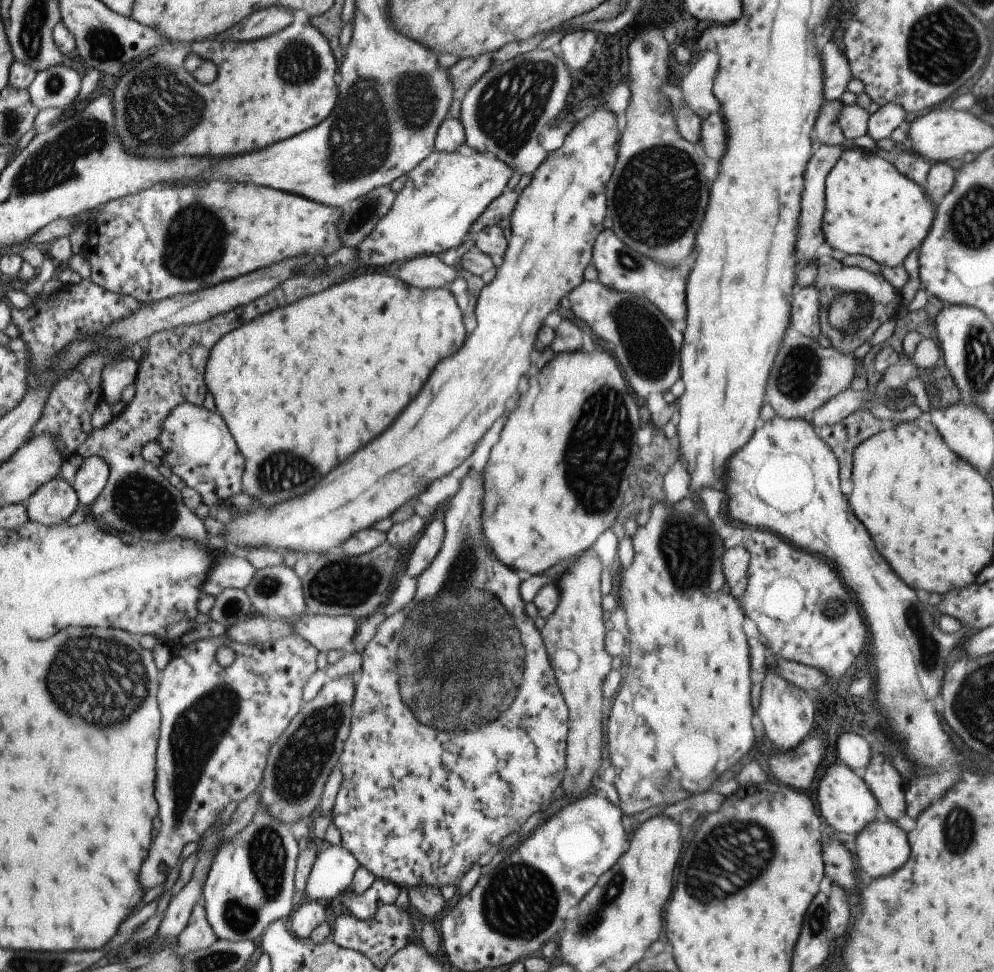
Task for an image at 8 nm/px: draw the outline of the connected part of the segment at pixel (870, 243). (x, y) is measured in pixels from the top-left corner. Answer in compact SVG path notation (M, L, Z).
M863 147L844 150L824 180L824 209L820 232L824 242L846 255L863 255L881 267L901 265L903 258L922 243L934 217L935 204L922 192L921 185L899 174L892 163Z

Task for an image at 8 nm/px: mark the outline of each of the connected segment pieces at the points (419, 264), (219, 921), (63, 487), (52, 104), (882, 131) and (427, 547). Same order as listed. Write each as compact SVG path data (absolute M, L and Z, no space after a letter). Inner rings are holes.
M419 255L410 258L397 270L397 278L417 288L445 288L457 276L459 270L445 265L438 255Z
M258 808L253 813L251 820L243 827L243 830L229 839L213 855L200 894L205 920L219 940L234 943L247 939L256 942L263 929L271 921L286 920L289 912L291 912L291 908L293 908L291 898L293 898L294 892L292 878L299 851L289 827Z
M57 476L42 484L23 506L27 521L49 526L67 520L77 504L78 498L71 485Z
M57 65L39 71L26 88L28 99L38 110L69 108L82 91L79 74L67 65Z
M887 103L869 115L867 136L874 141L889 139L889 135L907 116L899 103Z
M430 519L424 527L424 532L421 532L415 542L403 573L418 577L439 552L443 535L444 524Z

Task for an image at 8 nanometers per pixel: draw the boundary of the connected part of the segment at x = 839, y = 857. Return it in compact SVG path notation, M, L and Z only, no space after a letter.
M833 836L829 837L827 844L822 844L824 874L845 892L853 890L855 886L855 870L853 868L853 854L851 854Z

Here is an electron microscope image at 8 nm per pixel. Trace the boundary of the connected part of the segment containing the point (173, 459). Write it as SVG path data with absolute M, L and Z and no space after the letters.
M181 403L170 410L160 428L160 435L155 439L163 451L161 462L169 466L173 475L178 476L184 484L194 490L200 497L202 504L207 506L227 504L227 499L233 494L242 492L243 458L233 444L233 437L229 434L223 419L216 413L205 410L189 403Z

